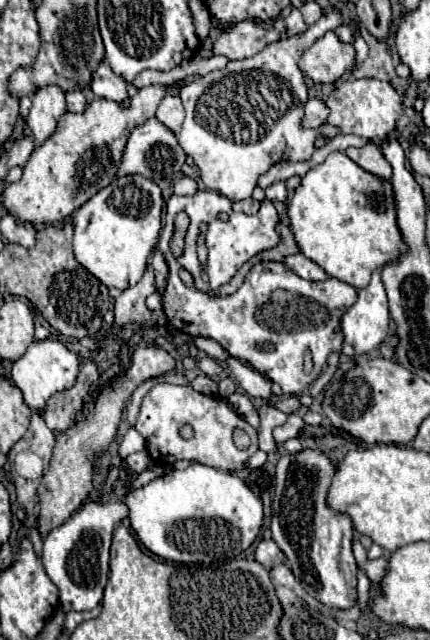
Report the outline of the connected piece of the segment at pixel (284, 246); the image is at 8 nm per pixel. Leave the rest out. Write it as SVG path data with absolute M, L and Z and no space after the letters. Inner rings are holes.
M280 223L280 225L278 225L278 233L280 233L280 243L278 243L274 249L262 251L262 253L260 253L260 259L262 259L262 261L284 261L284 257L300 251L300 247L296 245L294 235L292 235L292 231L290 231L288 225Z

